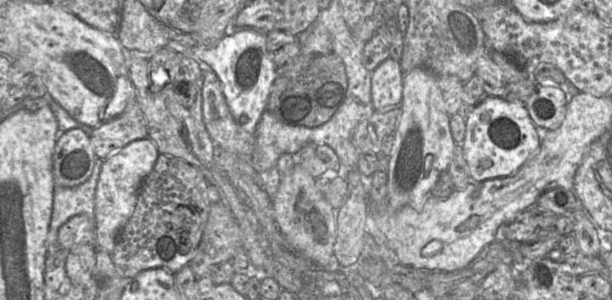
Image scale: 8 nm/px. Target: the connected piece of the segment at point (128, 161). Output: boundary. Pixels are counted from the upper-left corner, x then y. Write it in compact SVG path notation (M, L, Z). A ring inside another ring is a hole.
M150 138L130 142L103 160L94 197L95 245L111 254L123 227L131 217L139 188L152 171L158 152Z

